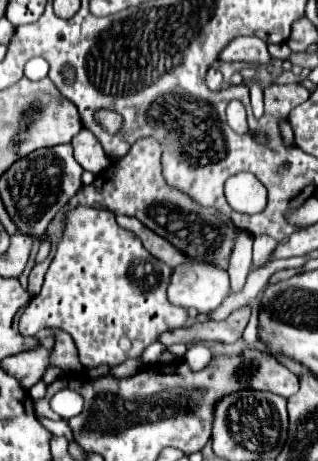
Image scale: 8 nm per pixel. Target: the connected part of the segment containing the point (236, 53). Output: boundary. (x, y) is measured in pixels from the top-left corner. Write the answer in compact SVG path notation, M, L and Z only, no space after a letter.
M243 36L235 38L223 52L221 60L225 62L245 62L245 64L271 64L271 54L267 50L267 44L255 36Z

